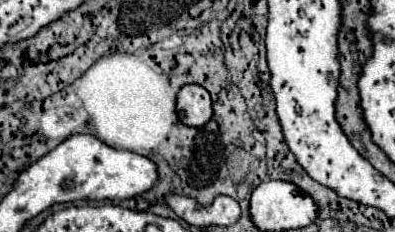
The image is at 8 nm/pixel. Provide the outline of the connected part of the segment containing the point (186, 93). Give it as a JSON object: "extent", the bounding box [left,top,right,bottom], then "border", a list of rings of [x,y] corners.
{"extent":[177,85,211,127],"border":[[[183,85],[177,93],[177,115],[189,127],[203,127],[211,115],[211,97],[201,85]]]}

